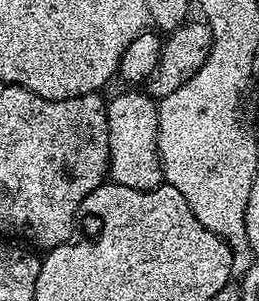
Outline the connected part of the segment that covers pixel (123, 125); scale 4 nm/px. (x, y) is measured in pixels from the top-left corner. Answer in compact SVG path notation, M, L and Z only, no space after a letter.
M124 92L107 103L111 179L120 186L138 191L154 190L163 183L158 152L158 105L149 93Z

